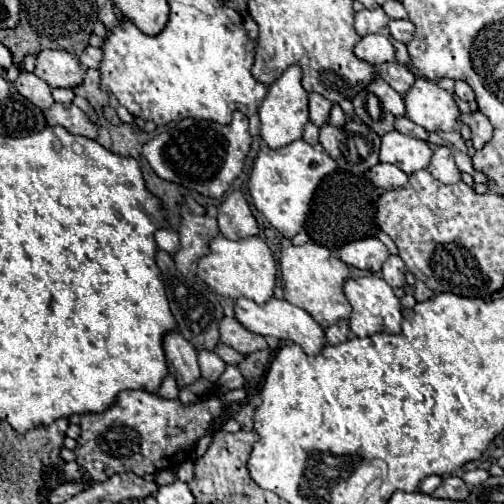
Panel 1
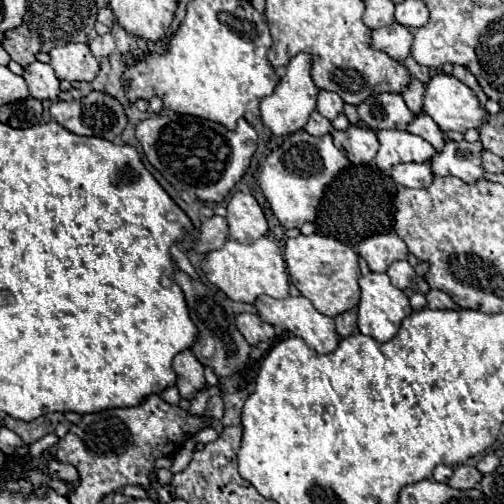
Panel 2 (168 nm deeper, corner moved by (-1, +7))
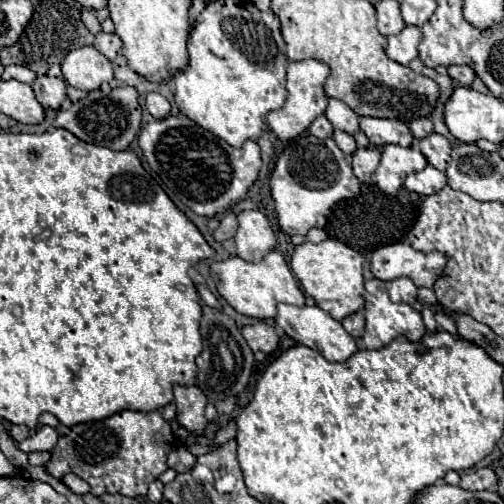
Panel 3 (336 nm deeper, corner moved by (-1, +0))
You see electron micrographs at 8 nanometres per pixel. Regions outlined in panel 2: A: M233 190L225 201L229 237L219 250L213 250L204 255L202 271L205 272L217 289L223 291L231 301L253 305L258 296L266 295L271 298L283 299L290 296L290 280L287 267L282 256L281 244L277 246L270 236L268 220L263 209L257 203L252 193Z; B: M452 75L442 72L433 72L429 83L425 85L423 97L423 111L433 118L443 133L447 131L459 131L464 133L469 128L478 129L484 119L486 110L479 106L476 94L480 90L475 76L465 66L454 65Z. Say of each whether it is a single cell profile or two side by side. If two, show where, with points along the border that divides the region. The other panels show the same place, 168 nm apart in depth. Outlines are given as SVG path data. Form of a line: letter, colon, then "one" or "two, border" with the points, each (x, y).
A: two, border (268, 234), (258, 237), (250, 243), (243, 243), (229, 237)
B: two, border (451, 75), (462, 81), (475, 95)

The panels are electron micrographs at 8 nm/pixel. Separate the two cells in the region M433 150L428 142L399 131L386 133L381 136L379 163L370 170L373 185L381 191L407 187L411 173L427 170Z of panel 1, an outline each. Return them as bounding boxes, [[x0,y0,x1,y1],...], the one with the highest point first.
[[379,130,433,176],[371,162,409,191]]

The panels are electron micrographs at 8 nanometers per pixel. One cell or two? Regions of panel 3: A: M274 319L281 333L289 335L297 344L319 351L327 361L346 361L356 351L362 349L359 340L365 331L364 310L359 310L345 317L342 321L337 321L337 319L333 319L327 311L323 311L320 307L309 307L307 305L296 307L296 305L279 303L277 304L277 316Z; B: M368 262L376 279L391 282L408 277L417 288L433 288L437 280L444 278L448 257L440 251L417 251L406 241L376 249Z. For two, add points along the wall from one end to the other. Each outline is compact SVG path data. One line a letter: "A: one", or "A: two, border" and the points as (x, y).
A: two, border (340, 321), (342, 326), (358, 341)
B: one

